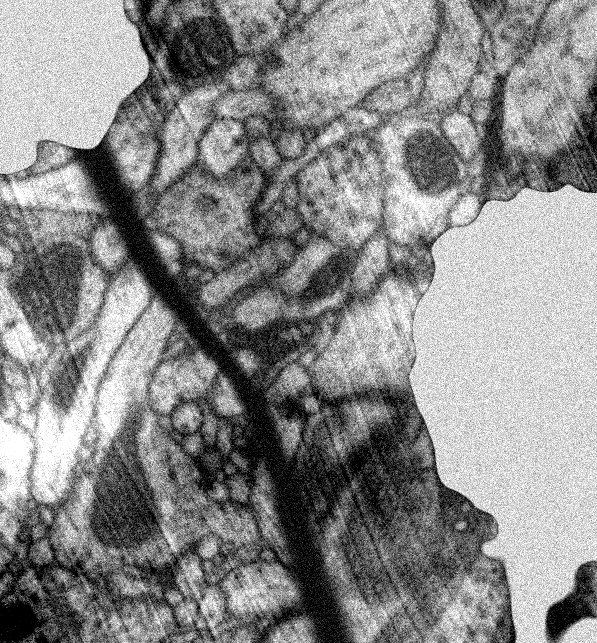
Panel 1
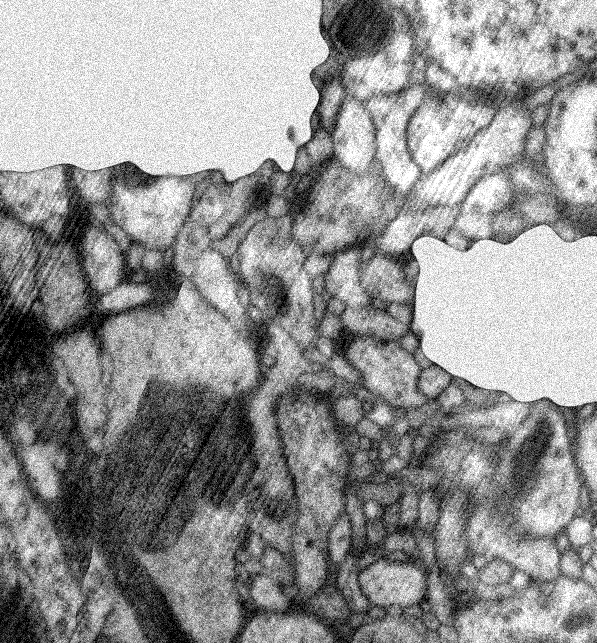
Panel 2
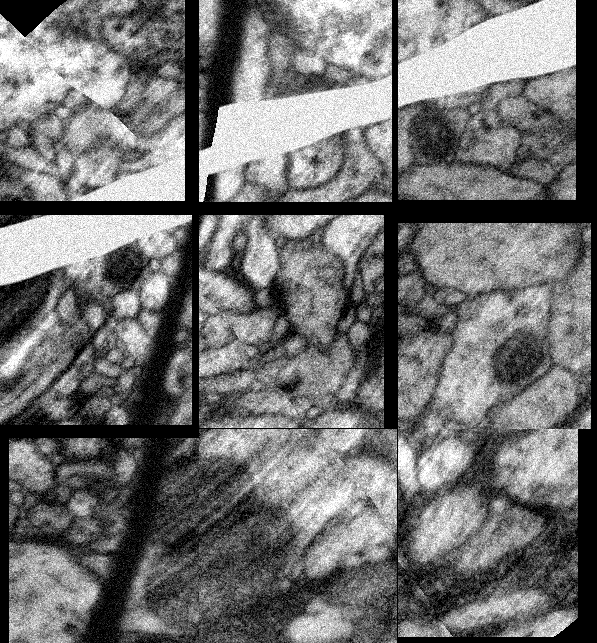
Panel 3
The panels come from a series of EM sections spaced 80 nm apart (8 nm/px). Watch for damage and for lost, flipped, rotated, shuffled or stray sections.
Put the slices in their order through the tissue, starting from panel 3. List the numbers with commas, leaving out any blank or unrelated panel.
3, 2, 1

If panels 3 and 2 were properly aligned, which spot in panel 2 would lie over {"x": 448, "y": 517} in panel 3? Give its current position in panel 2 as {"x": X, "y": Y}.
{"x": 65, "y": 293}

